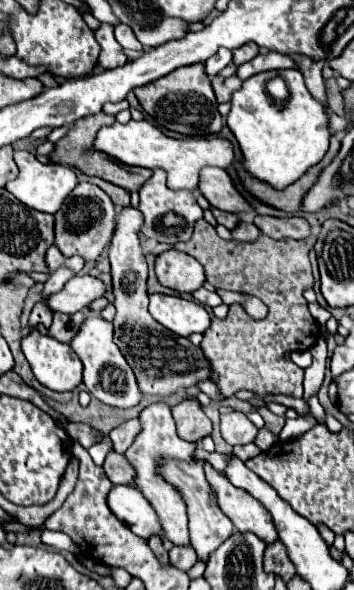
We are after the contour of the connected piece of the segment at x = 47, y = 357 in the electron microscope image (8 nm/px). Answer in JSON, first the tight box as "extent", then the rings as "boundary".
{"extent":[21,328,83,392],"boundary":[[[31,328],[21,340],[21,350],[43,386],[57,392],[69,392],[79,386],[83,366],[69,344]]]}

